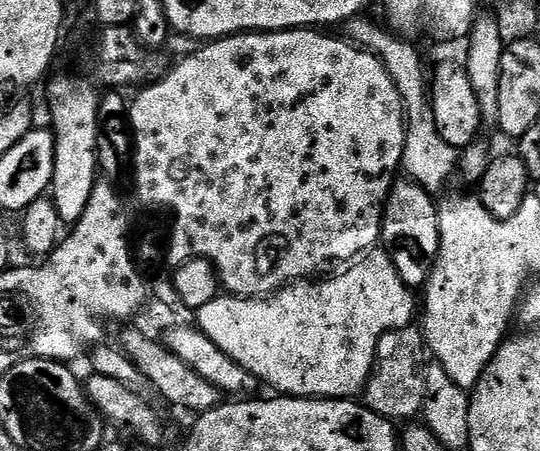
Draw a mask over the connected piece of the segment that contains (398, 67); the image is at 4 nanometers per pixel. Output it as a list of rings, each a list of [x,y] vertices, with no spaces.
[[[364,16],[355,17],[344,26],[343,33],[352,44],[359,49],[374,53],[387,67],[389,78],[401,96],[401,104],[405,106],[405,151],[401,160],[404,172],[417,184],[430,191],[438,191],[449,181],[449,176],[459,169],[459,150],[451,147],[439,135],[439,127],[435,127],[435,115],[430,98],[427,96],[427,73],[421,62],[421,53],[412,40],[406,39],[384,24],[376,25],[373,21],[365,21]]]

